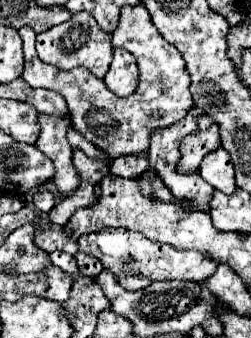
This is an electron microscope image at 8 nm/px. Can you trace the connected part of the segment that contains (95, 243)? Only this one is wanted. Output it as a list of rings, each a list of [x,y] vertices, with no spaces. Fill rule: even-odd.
[[[105,228],[101,232],[81,236],[77,242],[79,242],[79,252],[91,254],[97,260],[101,260],[105,270],[109,270],[109,260],[111,260],[113,276],[125,290],[141,290],[149,286],[153,280],[205,282],[211,274],[215,274],[217,268],[215,260],[207,260],[207,256],[199,256],[199,252],[183,252],[171,248],[169,244],[153,242],[139,232],[131,232],[123,228]]]

